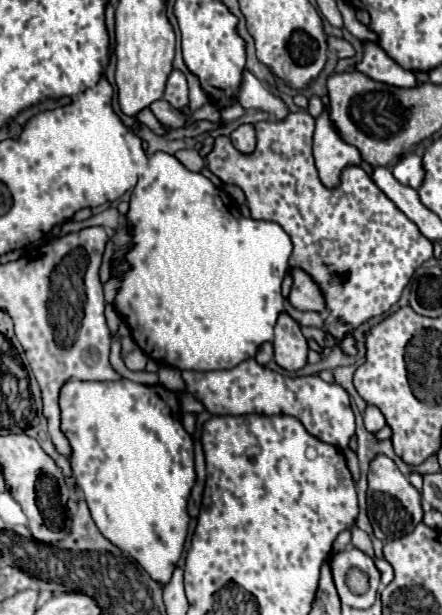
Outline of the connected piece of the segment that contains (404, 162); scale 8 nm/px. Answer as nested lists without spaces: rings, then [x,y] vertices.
[[[404,153],[398,157],[398,161],[392,165],[392,175],[412,187],[412,189],[418,189],[420,183],[422,183],[422,177],[424,177],[424,169],[422,169],[422,159],[414,153]]]

